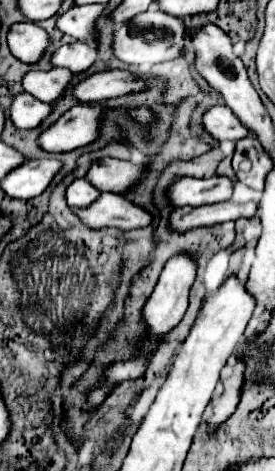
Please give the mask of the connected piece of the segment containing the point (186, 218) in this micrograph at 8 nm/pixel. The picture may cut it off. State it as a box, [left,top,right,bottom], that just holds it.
[168,201,256,233]

